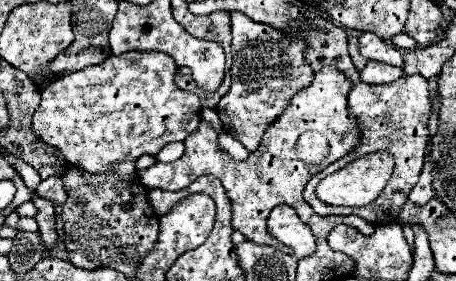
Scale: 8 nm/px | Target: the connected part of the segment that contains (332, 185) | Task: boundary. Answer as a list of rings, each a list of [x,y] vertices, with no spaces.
[[[378,151],[378,153],[364,155],[364,157],[348,163],[346,167],[342,167],[340,171],[334,171],[326,179],[322,179],[318,183],[318,187],[316,187],[316,197],[322,203],[328,203],[328,205],[348,207],[365,206],[380,195],[388,179],[390,179],[390,171],[386,167],[394,167],[394,157],[390,153]]]

